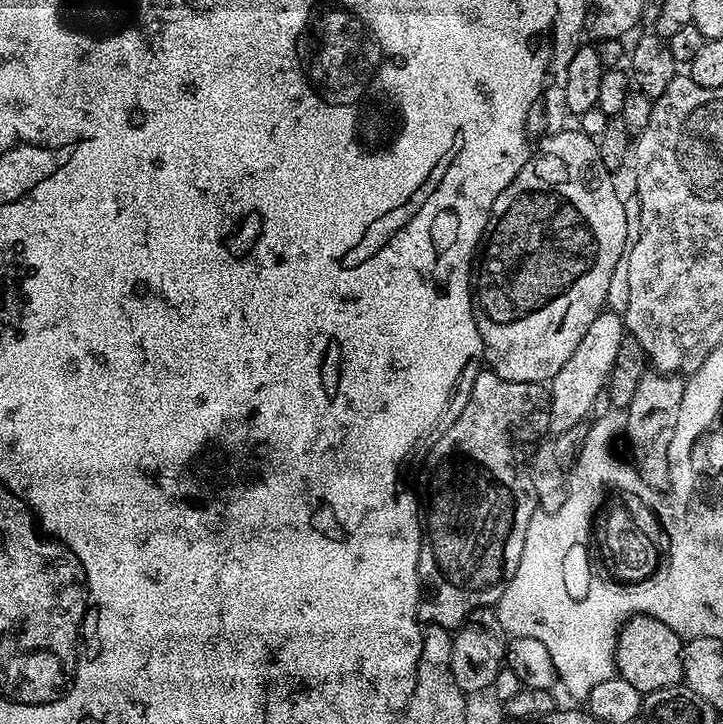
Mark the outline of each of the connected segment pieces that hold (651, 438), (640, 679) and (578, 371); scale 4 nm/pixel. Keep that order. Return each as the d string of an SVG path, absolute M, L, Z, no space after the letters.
M648 370L639 382L634 398L627 406L626 440L633 444L632 452L636 455L634 464L641 473L667 473L668 432L675 430L676 423L679 422L680 416L682 417L685 383L683 375Z
M632 616L622 627L620 627L620 636L616 640L616 672L634 690L641 694L657 692L663 688L677 687L683 681L683 650L685 641L666 622L658 622L656 616Z
M605 310L590 322L590 330L582 334L582 342L578 342L578 350L570 354L566 366L558 370L558 374L550 381L550 411L552 413L551 431L567 434L591 413L594 398L605 391L608 376L614 366L614 358L618 355L618 348L626 335L624 322L619 312Z

